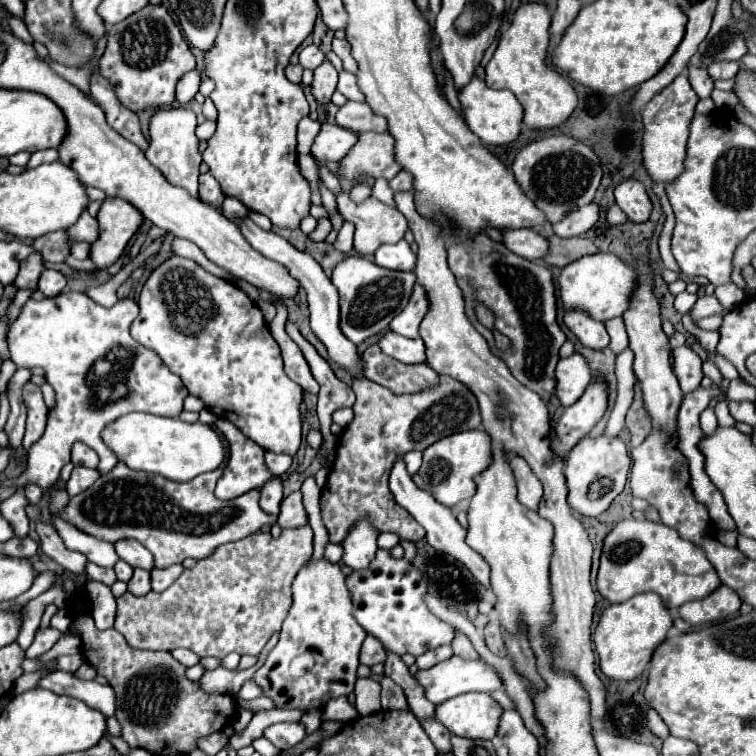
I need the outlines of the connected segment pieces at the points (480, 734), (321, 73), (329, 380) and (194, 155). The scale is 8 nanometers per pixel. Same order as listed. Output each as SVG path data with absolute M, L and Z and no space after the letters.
M465 693L437 707L441 721L453 735L469 739L493 739L503 707L489 693Z
M325 61L323 65L319 65L315 69L311 93L319 103L327 105L331 101L331 95L335 93L335 87L337 87L337 71L329 61Z
M287 321L285 323L285 331L287 335L299 345L299 349L303 351L311 371L313 371L313 377L317 377L317 383L319 383L319 405L317 405L317 413L319 413L320 430L323 436L323 466L329 468L327 464L328 454L336 448L337 436L330 430L332 425L333 411L337 409L343 409L343 407L353 407L355 403L355 393L351 387L347 387L343 381L339 381L335 377L335 373L331 371L329 363L315 351L315 347L299 333L297 325Z
M171 107L171 109L157 109L151 115L149 121L149 147L147 147L147 159L163 173L163 177L177 187L187 189L195 199L197 195L197 177L199 177L199 165L201 155L199 151L199 139L195 137L197 119L191 109L183 107Z

